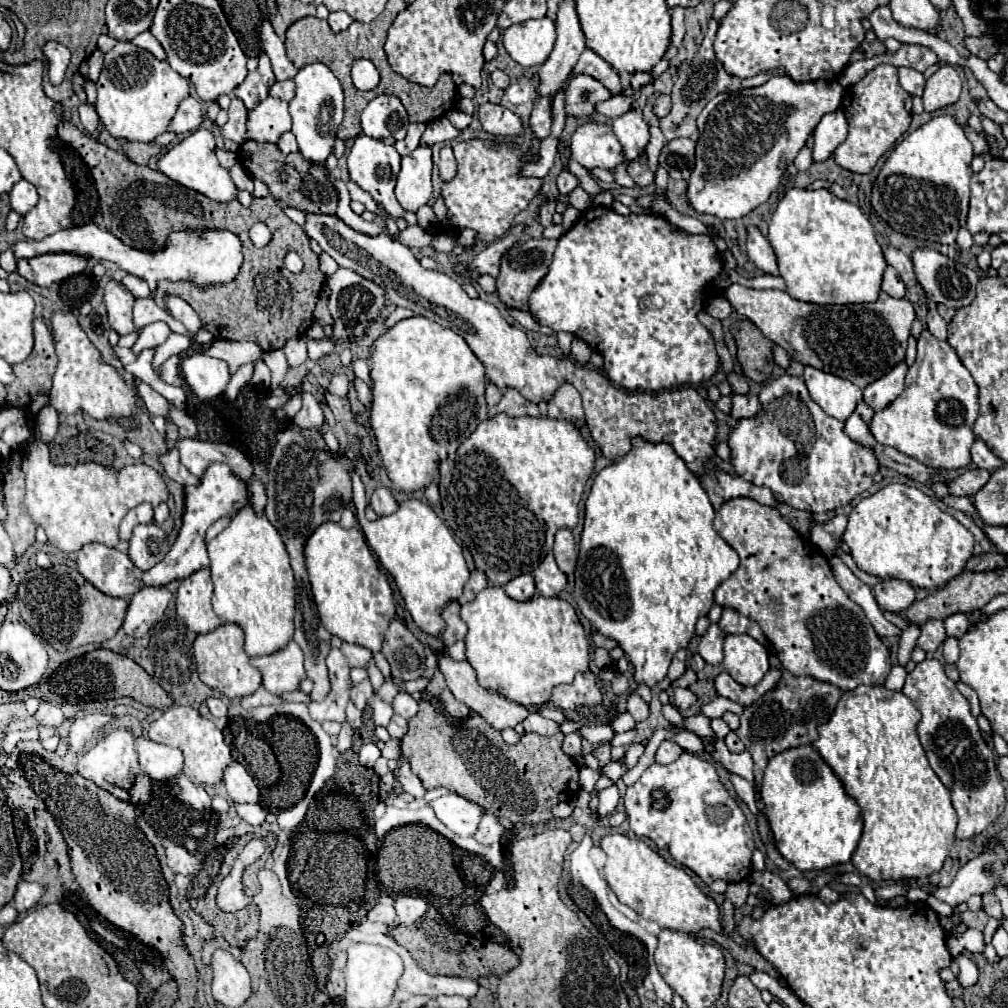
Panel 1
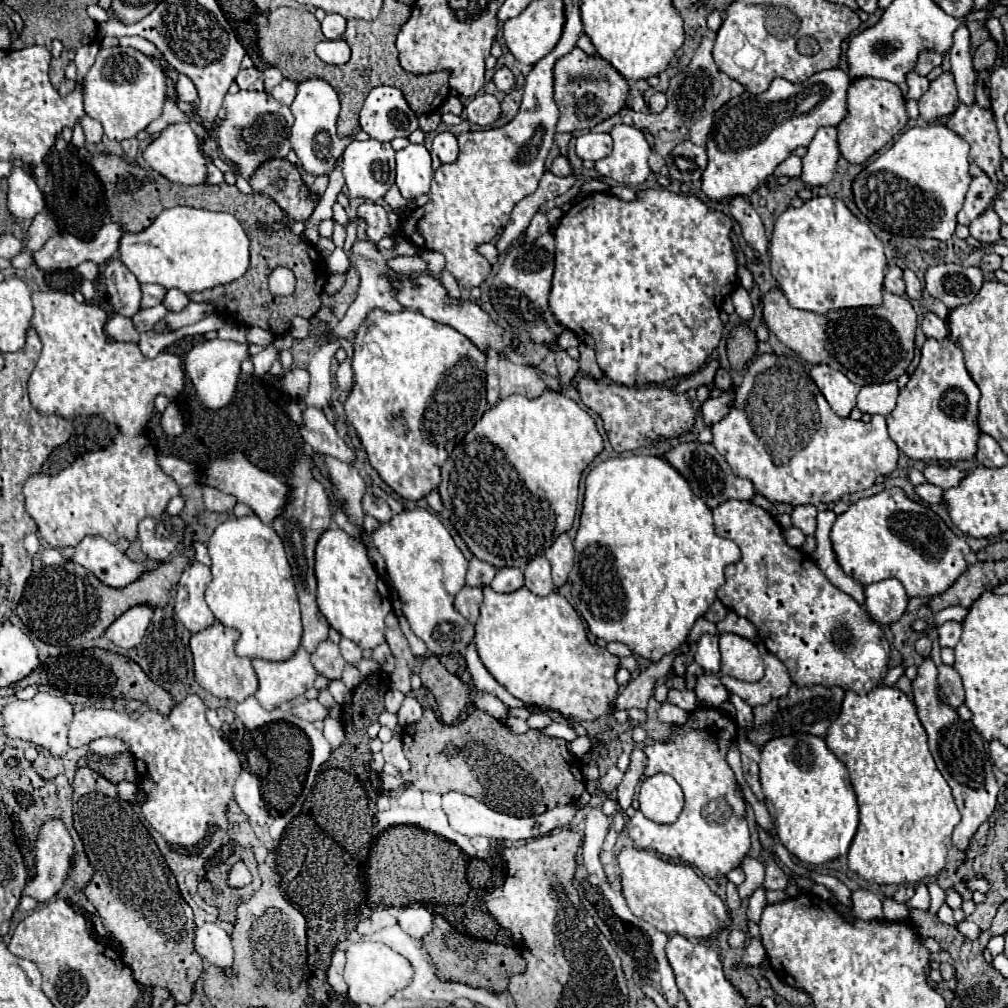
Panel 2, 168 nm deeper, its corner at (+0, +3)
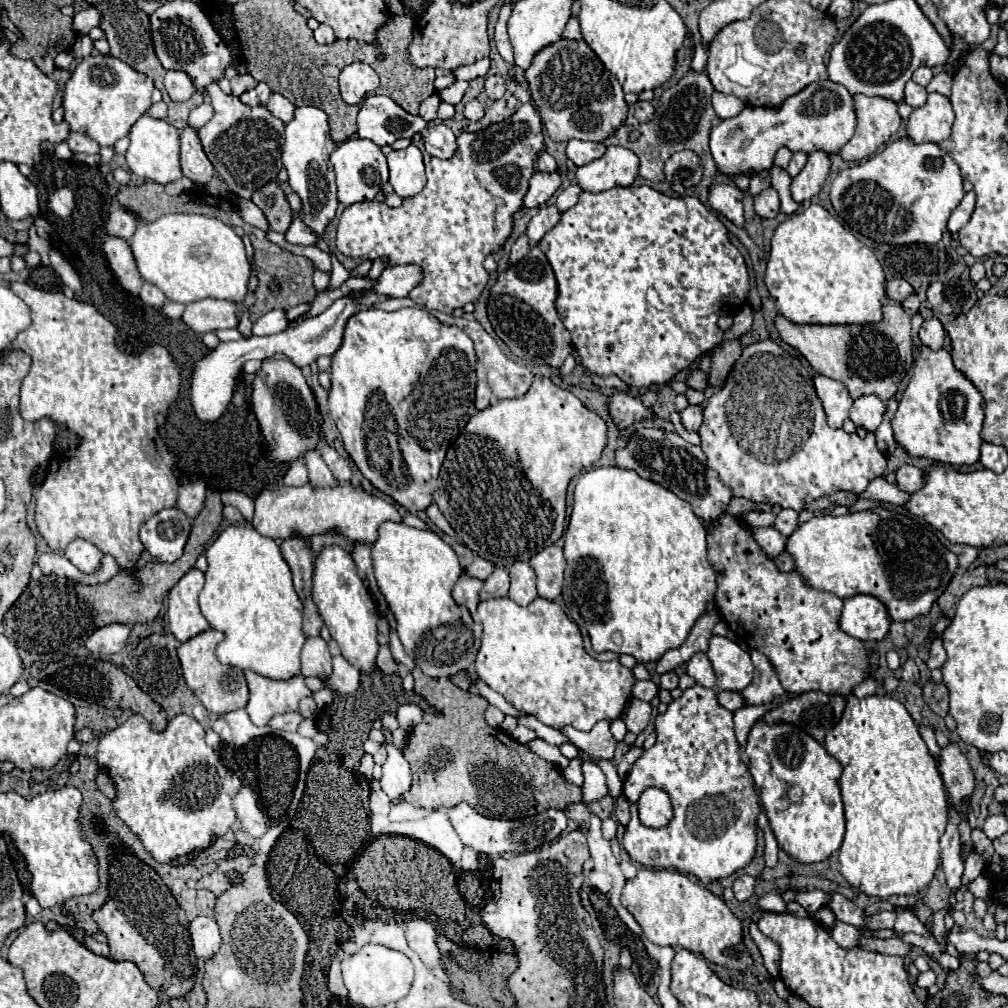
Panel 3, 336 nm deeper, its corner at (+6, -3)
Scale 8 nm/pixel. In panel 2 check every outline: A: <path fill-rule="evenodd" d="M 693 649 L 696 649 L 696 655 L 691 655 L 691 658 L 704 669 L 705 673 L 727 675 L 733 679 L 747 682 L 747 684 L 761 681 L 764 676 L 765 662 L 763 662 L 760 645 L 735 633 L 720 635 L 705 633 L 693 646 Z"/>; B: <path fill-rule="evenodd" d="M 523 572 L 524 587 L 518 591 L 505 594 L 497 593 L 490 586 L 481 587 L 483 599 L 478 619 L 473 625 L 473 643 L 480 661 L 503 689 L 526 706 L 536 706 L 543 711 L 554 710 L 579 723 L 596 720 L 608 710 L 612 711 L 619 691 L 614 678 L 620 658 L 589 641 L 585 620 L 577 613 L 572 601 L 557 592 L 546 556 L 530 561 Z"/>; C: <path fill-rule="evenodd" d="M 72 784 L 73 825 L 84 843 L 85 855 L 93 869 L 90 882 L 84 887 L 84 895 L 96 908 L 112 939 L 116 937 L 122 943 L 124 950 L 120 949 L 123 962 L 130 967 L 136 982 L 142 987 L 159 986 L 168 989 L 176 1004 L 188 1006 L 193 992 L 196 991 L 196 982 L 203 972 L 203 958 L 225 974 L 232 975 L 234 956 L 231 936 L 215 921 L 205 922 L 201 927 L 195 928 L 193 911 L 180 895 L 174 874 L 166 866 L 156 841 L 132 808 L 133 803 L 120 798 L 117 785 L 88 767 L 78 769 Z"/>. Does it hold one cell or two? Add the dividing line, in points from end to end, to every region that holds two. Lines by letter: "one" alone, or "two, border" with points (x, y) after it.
A: two, border (719, 635), (720, 654), (719, 673)
B: two, border (524, 587), (538, 595), (548, 594), (552, 591), (556, 592)
C: two, border (196, 929), (194, 931), (194, 949), (203, 957)

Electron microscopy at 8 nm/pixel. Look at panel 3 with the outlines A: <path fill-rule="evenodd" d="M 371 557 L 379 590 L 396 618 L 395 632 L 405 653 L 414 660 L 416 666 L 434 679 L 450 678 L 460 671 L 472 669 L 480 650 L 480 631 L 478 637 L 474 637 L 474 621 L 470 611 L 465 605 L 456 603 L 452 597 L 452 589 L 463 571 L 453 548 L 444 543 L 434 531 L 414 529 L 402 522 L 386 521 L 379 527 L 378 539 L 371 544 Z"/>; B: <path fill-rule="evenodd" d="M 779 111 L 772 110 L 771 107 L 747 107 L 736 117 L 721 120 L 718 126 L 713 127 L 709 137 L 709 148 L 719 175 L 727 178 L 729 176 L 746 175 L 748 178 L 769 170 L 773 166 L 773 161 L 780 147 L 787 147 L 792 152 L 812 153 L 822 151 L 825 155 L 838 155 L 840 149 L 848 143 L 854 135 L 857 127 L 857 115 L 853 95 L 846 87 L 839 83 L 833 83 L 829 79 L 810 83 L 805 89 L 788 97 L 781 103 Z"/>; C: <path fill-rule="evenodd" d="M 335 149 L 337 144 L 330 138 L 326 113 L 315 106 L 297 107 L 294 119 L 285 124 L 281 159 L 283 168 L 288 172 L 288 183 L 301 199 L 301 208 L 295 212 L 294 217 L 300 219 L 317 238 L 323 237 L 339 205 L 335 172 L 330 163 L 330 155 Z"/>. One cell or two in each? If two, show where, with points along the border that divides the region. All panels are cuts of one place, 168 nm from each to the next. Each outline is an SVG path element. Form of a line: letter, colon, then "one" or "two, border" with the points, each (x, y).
A: one
B: one
C: one

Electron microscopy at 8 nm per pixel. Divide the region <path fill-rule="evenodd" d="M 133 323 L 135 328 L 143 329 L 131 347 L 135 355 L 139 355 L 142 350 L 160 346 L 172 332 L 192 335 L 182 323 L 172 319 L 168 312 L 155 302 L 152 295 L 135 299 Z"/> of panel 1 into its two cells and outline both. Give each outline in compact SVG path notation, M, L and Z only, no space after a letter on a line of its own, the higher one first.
M152 295L148 298L135 299L133 306L133 323L135 328L145 328L153 322L167 322L173 333L192 335L182 323L172 319L164 308L161 308Z
M157 321L148 324L143 328L142 333L139 333L139 338L131 347L135 355L139 355L142 350L155 348L164 343L168 336L172 333L167 322Z

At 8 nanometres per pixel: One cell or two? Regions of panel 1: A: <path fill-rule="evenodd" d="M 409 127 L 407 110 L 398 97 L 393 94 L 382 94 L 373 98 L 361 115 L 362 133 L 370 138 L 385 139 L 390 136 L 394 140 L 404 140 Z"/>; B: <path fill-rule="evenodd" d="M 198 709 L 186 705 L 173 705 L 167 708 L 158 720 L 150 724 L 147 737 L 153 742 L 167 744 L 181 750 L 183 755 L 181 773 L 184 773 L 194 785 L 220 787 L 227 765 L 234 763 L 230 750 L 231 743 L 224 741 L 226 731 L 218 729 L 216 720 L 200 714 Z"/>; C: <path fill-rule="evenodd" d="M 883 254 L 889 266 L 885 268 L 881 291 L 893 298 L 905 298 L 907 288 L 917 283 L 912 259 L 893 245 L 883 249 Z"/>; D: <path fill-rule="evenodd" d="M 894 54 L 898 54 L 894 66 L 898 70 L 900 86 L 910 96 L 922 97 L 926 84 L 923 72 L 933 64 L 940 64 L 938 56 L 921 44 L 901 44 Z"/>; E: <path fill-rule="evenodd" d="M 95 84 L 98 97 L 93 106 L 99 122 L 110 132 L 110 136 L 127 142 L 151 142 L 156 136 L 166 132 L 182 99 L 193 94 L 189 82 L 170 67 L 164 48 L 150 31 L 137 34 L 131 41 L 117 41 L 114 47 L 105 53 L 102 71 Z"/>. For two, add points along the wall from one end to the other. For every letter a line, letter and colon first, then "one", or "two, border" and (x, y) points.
A: one
B: one
C: two, border (889, 265), (897, 272), (906, 288)
D: two, border (897, 68), (900, 66), (913, 67), (922, 73)
E: two, border (130, 41), (139, 47), (147, 49), (160, 60), (166, 61)

